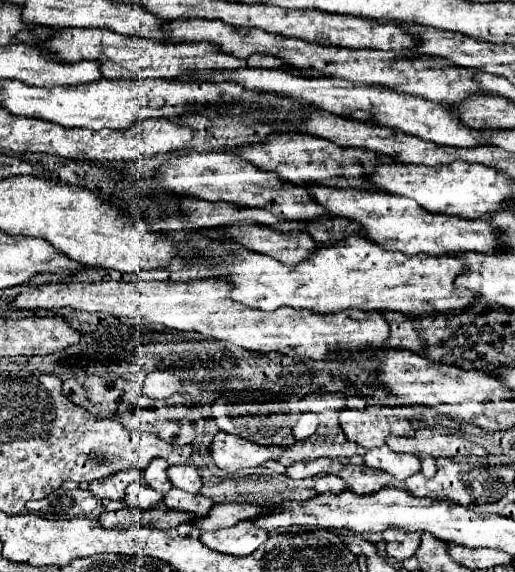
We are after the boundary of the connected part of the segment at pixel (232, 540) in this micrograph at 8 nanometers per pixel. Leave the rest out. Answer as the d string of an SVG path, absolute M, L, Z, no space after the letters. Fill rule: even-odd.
M250 520L238 522L236 526L230 526L230 528L220 528L220 530L200 534L200 542L204 542L204 546L232 556L252 554L266 538L268 538L268 532L252 526Z

